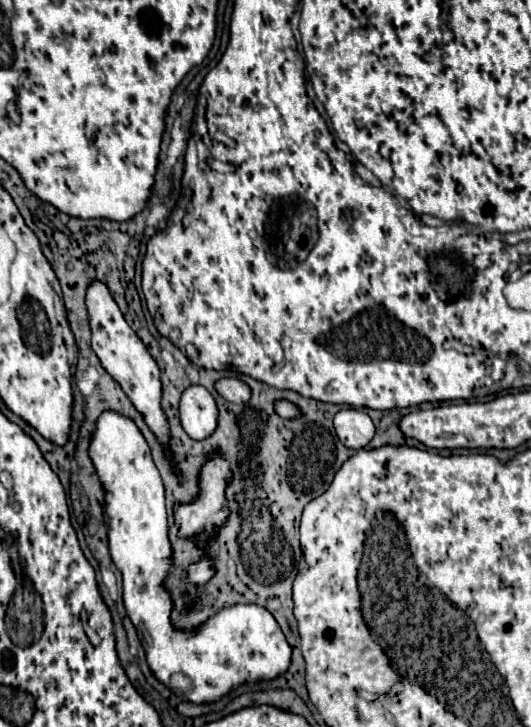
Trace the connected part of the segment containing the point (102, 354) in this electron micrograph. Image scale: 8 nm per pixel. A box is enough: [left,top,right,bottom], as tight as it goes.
[86,281,168,445]

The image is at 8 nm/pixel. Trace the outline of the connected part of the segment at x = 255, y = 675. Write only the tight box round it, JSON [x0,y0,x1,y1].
[88,411,292,703]

